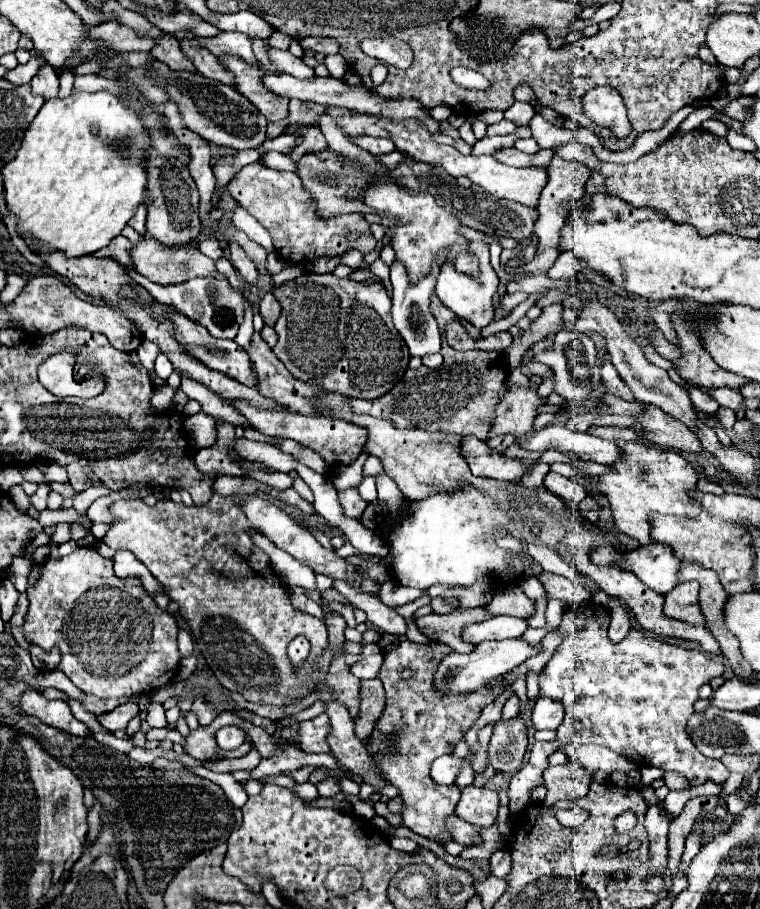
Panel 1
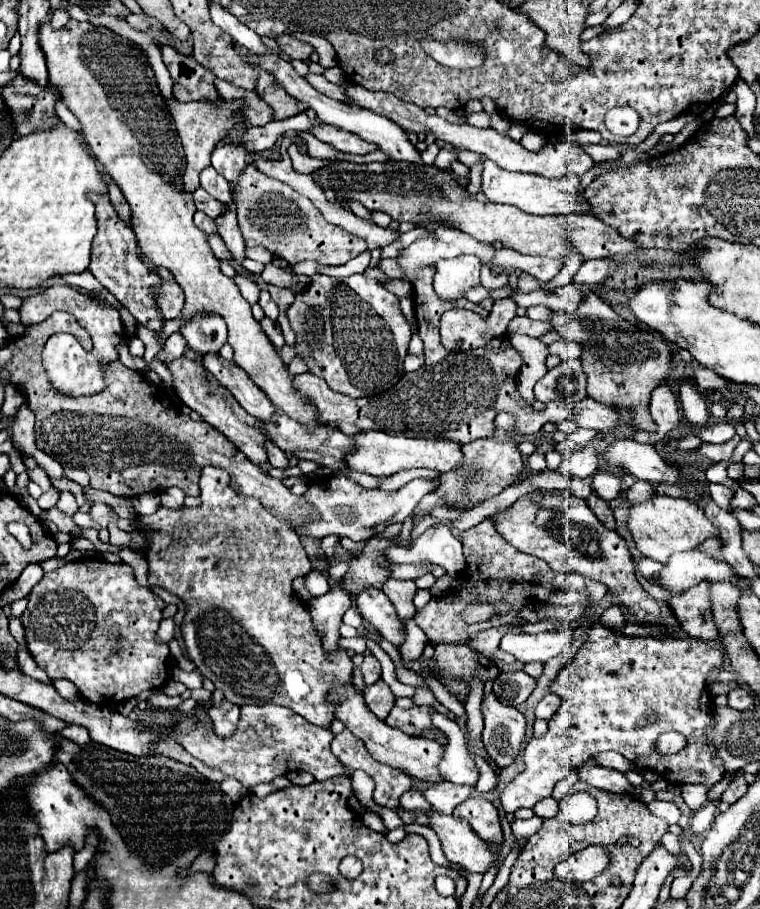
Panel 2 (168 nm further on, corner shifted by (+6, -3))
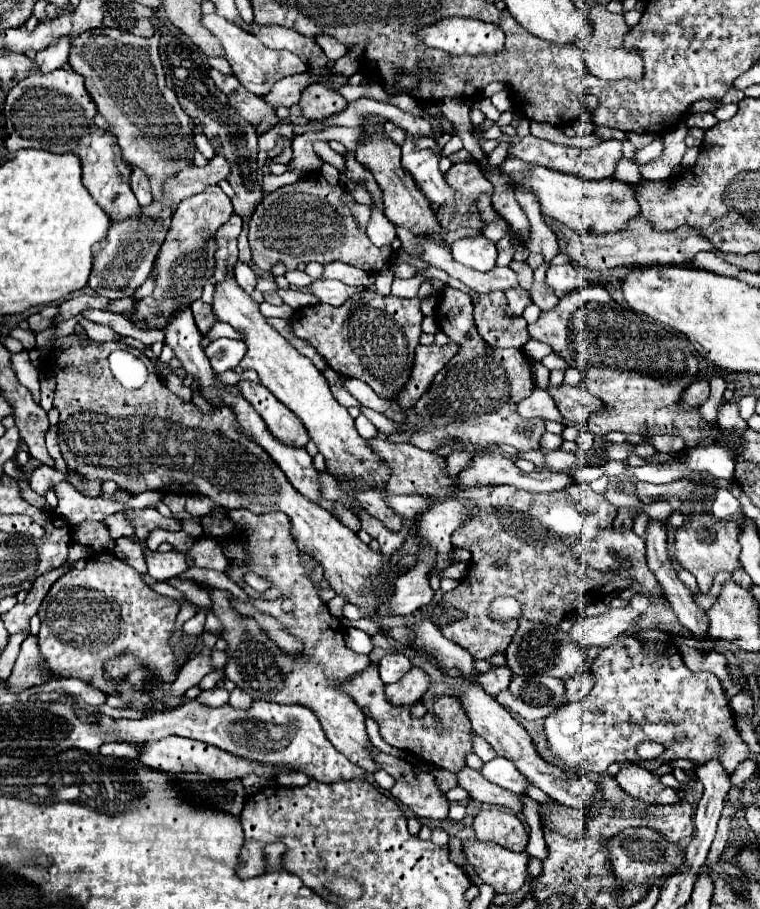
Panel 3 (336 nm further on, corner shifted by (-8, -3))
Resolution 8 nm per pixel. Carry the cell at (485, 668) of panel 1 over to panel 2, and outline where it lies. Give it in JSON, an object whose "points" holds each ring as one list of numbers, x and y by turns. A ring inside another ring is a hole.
{"points":[[575,629,539,633,539,635,505,635,501,639,501,649,511,653,521,663,541,661,557,657,561,651,573,645]]}

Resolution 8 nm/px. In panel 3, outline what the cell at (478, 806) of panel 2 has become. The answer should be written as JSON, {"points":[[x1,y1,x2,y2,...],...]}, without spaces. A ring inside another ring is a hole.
{"points":[[483,807,473,819,475,835,483,841,493,841,511,851,525,851,529,835,517,815,499,807]]}

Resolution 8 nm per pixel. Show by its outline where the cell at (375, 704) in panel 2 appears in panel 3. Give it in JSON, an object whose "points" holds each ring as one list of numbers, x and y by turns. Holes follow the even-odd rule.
{"points":[[413,667,411,671,403,675,403,679,399,679,393,685,387,685,385,695,391,705,405,707,405,705,413,705,415,701,419,701,421,695,427,691,427,687,429,687,429,675]]}

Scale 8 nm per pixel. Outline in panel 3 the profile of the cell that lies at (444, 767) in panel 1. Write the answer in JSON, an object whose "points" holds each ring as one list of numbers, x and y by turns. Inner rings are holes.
{"points":[[495,757,493,761,483,763,479,773,487,781,491,781,503,789,509,789,513,793,525,793,525,781,527,779,517,771,517,767,511,761,503,759,503,757]]}

